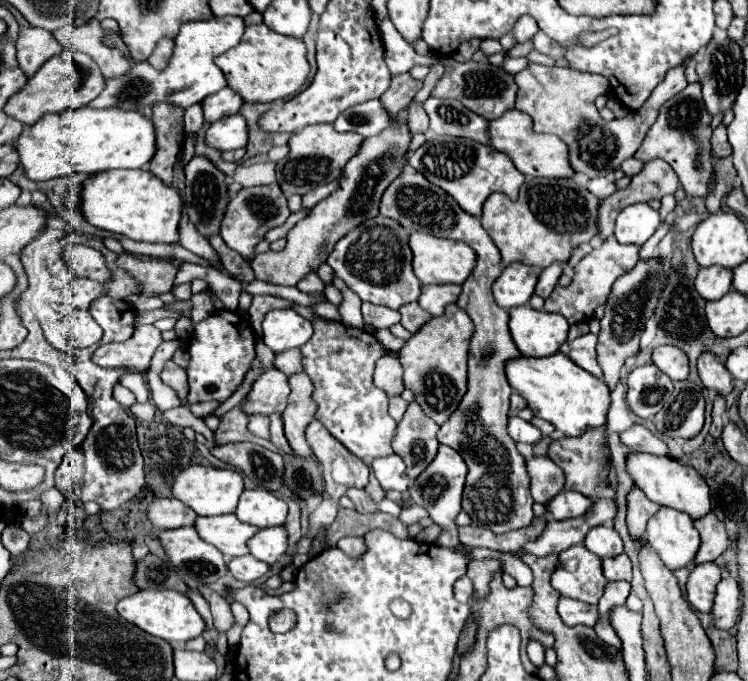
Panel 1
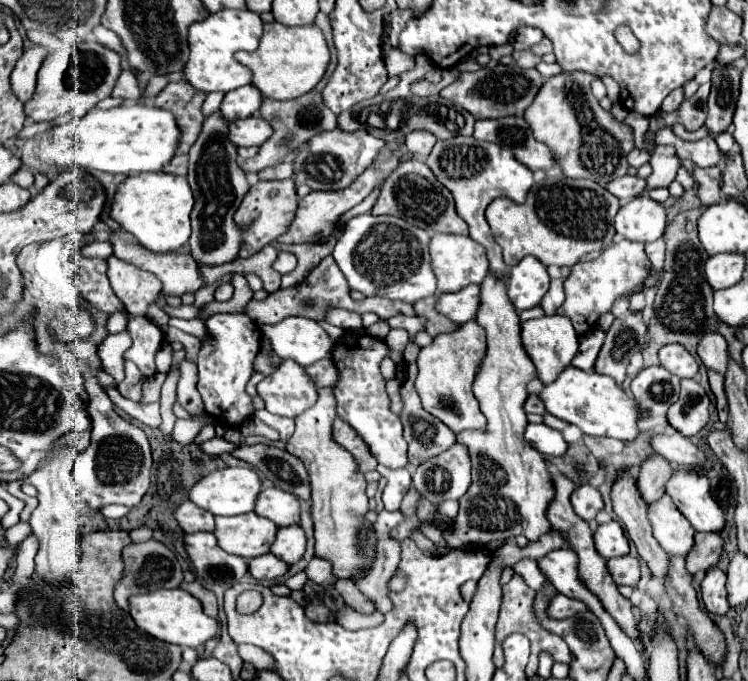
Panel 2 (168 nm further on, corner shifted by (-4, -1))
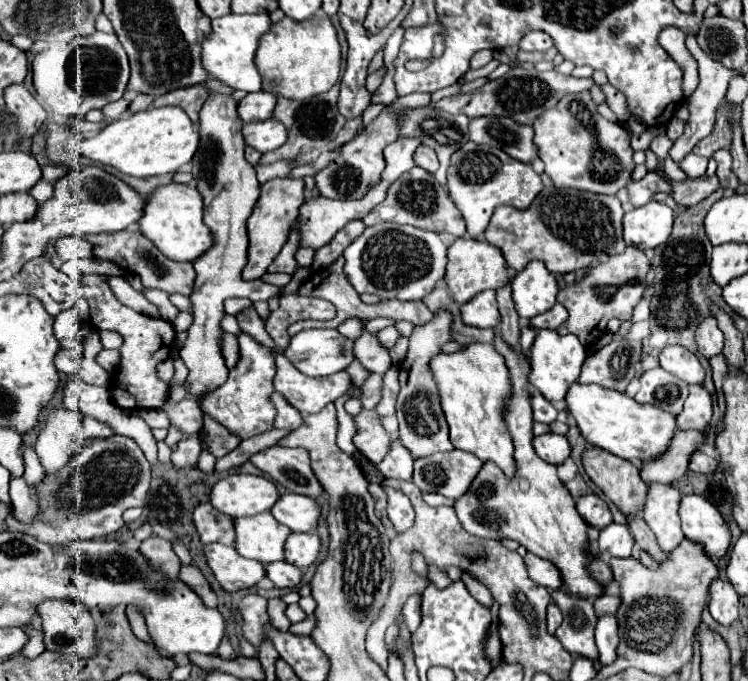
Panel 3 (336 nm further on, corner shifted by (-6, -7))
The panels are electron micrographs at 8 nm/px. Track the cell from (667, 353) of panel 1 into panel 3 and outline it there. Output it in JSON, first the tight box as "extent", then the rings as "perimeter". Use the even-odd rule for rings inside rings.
{"extent":[660,345,704,383],"perimeter":[[[672,345],[662,349],[660,367],[684,379],[686,383],[704,383],[704,367],[700,365],[698,357],[690,353],[686,347]]]}

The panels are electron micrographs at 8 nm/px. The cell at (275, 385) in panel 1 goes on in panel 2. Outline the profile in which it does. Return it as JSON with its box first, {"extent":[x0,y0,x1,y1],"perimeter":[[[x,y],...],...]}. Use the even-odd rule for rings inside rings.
{"extent":[256,361,316,417],"perimeter":[[[282,361],[278,371],[264,377],[256,389],[266,409],[282,417],[296,417],[316,403],[316,385],[294,361]]]}

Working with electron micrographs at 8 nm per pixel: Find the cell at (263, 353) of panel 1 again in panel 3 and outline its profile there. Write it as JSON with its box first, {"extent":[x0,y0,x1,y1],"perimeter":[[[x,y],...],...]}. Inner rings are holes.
{"extent":[272,393,302,429],"perimeter":[[[274,393],[272,395],[272,401],[274,401],[274,407],[278,411],[276,415],[276,421],[274,421],[274,427],[278,429],[298,429],[300,423],[302,423],[302,415],[300,411],[296,411],[280,393]]]}

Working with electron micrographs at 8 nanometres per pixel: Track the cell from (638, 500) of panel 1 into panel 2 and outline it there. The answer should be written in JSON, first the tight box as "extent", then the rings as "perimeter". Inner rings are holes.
{"extent":[636,455,674,505],"perimeter":[[[650,455],[642,465],[636,477],[636,487],[642,499],[650,505],[664,495],[664,483],[670,479],[674,465],[662,459],[660,455]]]}

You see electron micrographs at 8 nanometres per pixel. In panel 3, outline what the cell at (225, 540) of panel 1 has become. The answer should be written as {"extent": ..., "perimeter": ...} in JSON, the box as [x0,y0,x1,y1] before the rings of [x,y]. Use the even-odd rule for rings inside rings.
{"extent":[236,511,292,561],"perimeter":[[[270,511],[236,519],[236,551],[248,559],[284,561],[284,543],[292,531],[278,523]]]}

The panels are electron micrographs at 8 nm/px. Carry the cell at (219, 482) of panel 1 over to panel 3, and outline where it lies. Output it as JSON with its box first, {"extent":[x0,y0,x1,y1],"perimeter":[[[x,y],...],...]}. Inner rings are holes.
{"extent":[210,473,280,517],"perimeter":[[[234,473],[220,479],[210,493],[210,503],[230,517],[246,517],[270,511],[280,497],[276,483],[264,477]]]}

